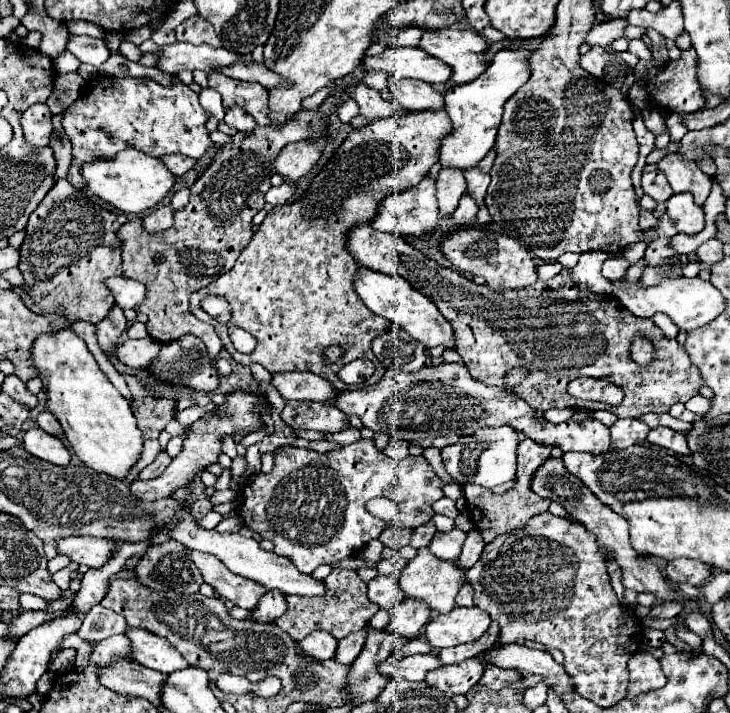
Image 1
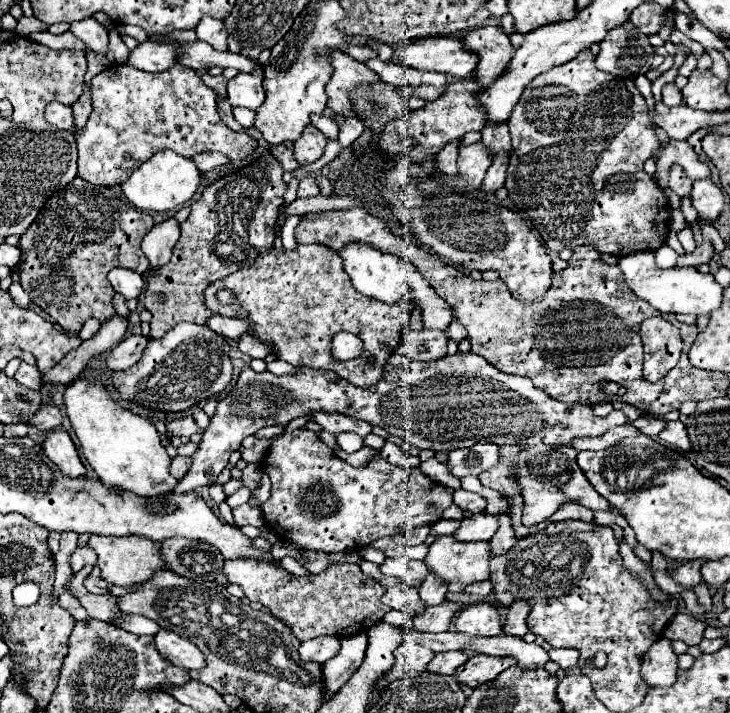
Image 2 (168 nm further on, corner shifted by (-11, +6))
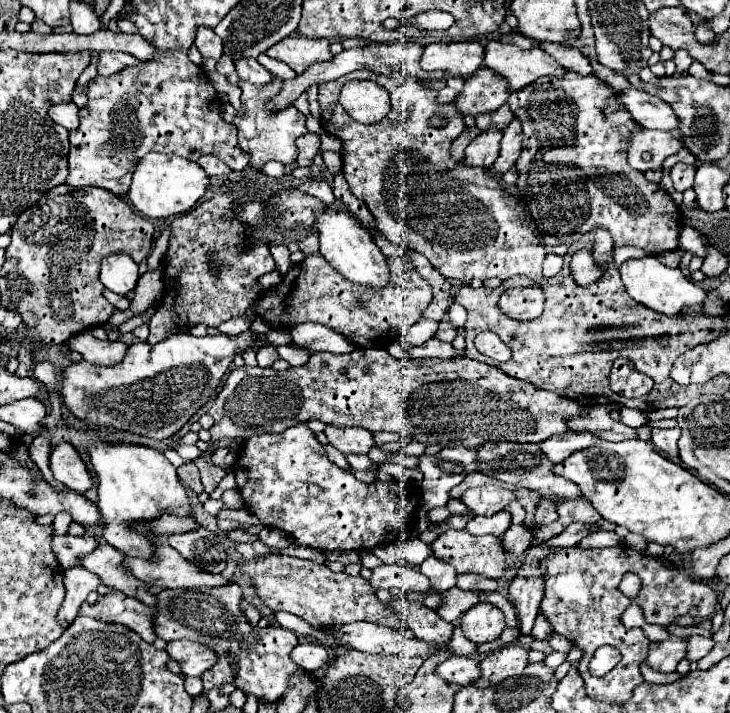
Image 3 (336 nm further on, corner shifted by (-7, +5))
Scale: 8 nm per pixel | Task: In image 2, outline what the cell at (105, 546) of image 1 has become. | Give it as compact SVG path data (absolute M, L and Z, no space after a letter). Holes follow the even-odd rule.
M91 536L87 542L99 556L99 570L101 578L109 582L109 586L133 586L133 584L143 584L149 580L151 574L159 570L167 570L167 562L161 556L159 542L153 542L145 536L121 536L121 538L111 538L111 536Z

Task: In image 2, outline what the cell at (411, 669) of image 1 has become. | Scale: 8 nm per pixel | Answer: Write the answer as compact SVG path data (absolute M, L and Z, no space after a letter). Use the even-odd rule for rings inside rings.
M443 652L443 654L435 654L435 658L429 662L427 670L435 672L435 674L447 674L447 676L455 676L457 668L461 664L467 662L467 654L465 652Z

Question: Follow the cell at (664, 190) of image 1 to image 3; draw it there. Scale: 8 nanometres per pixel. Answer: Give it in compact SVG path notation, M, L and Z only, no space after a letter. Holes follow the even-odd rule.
M675 163L671 169L671 179L673 187L677 191L687 191L693 187L693 177L695 177L695 167L685 165L685 163Z

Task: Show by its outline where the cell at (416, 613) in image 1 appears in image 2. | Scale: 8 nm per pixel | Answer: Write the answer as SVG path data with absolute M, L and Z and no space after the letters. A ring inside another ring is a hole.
M433 572L425 576L423 586L419 588L419 596L427 606L437 606L445 602L445 592L447 592L447 584L443 584L443 580L439 580L439 576L435 576Z

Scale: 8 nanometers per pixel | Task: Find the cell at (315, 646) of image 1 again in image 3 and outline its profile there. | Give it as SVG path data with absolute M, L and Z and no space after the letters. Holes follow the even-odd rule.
M299 643L291 651L291 659L299 667L307 669L309 673L315 673L323 665L327 665L327 661L329 661L329 649L325 645L319 645L319 643Z

